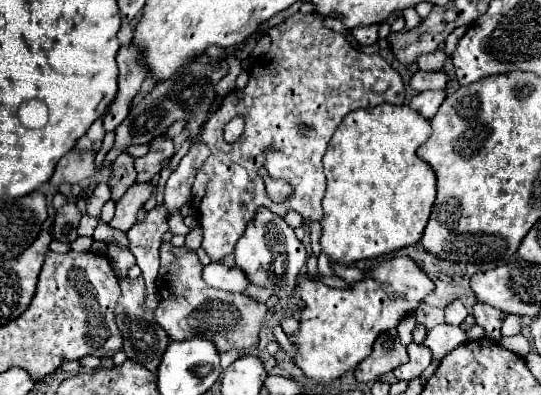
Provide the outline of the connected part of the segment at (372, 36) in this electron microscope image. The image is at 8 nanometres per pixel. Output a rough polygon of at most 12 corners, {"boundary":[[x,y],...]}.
{"boundary":[[361,25],[353,35],[361,45],[377,41],[379,25]]}

